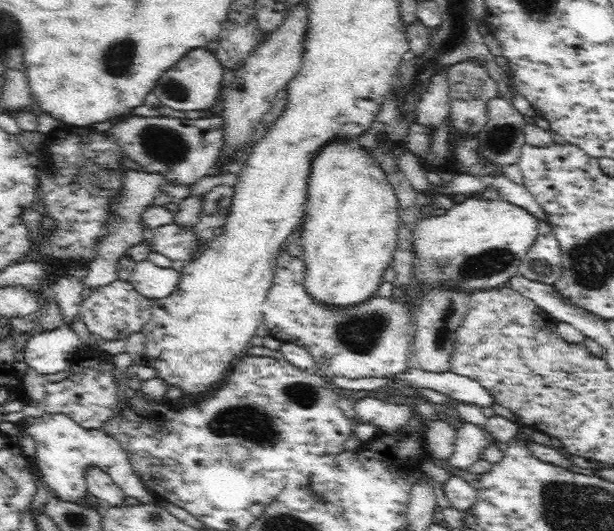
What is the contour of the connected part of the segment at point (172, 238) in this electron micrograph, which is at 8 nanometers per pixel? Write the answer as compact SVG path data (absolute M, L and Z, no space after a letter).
M174 223L153 228L151 241L143 240L142 243L132 246L127 251L127 256L132 261L141 262L148 260L150 253L162 253L172 261L186 263L192 259L194 236L192 229L183 229Z

